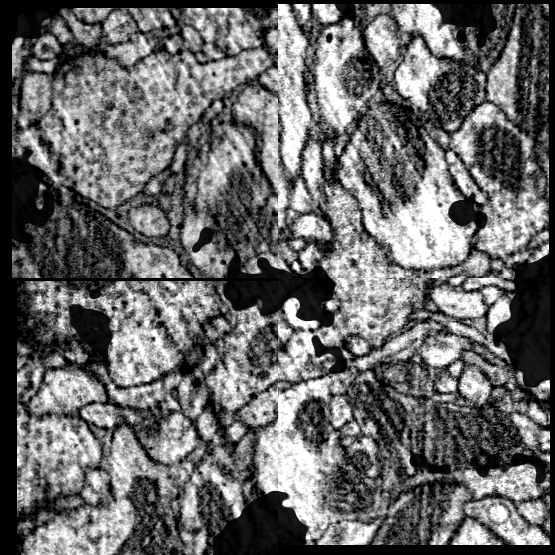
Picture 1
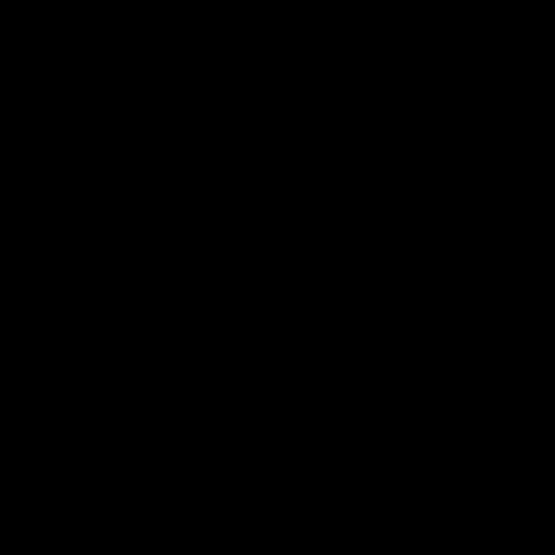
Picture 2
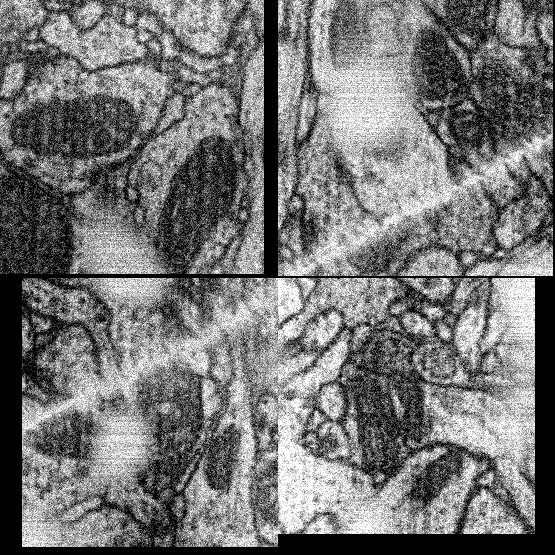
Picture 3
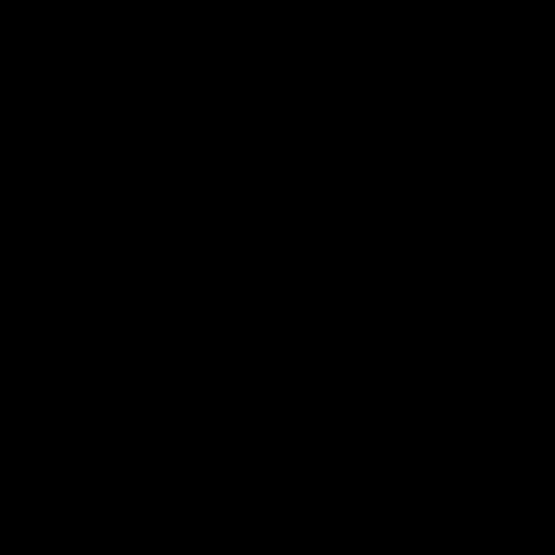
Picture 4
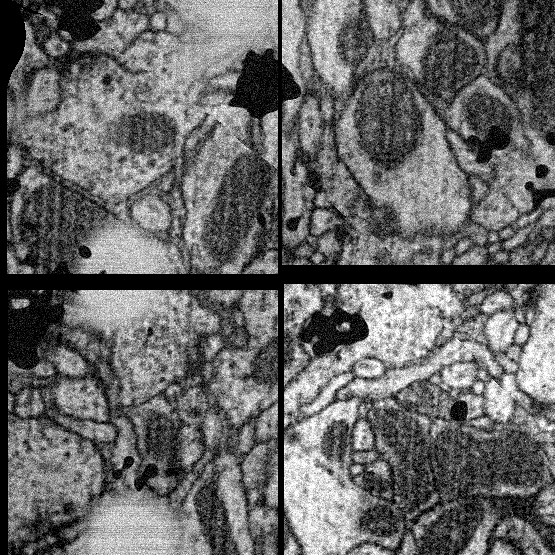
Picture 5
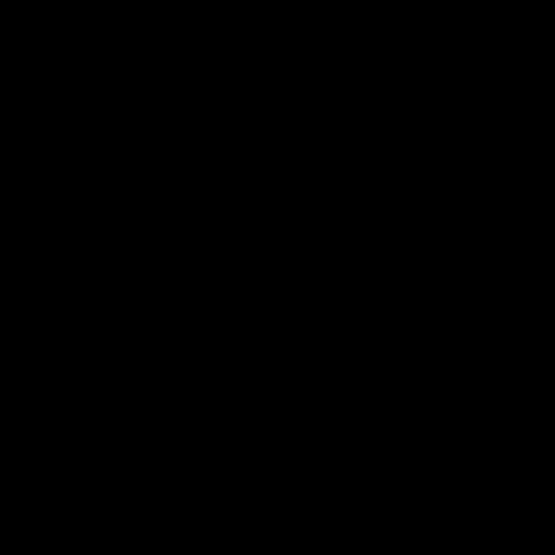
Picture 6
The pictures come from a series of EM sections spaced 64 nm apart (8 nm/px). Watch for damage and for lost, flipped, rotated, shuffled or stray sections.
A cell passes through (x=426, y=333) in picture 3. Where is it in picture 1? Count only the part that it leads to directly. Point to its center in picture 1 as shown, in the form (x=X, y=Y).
(x=440, y=351)

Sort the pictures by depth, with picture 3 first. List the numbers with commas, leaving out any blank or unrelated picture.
3, 5, 1

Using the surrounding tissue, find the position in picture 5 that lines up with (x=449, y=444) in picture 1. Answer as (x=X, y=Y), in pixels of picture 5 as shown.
(x=472, y=469)

